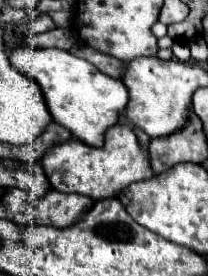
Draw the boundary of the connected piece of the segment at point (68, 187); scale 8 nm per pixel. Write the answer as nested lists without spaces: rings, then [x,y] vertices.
[[[116,125],[106,131],[104,147],[90,147],[78,139],[70,139],[52,147],[42,159],[52,189],[60,193],[78,193],[92,199],[108,199],[120,195],[130,183],[152,179],[154,171],[148,167],[148,151],[140,145],[130,127]]]

